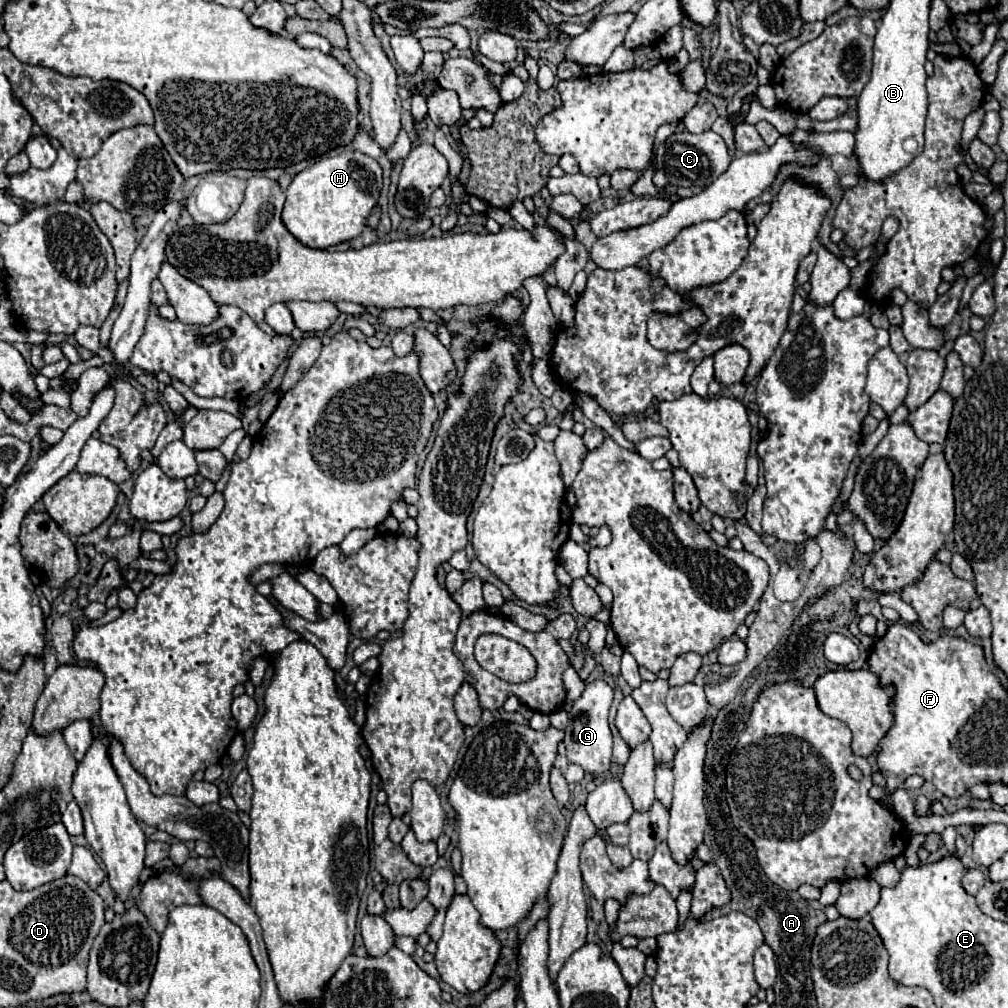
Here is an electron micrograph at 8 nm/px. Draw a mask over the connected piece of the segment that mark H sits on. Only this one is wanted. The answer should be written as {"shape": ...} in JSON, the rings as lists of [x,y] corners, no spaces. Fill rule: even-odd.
{"shape":[[[342,151],[318,159],[300,171],[286,189],[282,221],[286,229],[304,245],[326,249],[358,237],[364,221],[376,205],[382,189],[382,167],[376,159],[360,151]]]}

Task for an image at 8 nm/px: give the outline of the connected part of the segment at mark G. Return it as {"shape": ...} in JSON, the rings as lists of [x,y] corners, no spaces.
{"shape":[[[594,679],[586,683],[580,699],[574,701],[568,711],[568,725],[564,729],[566,737],[566,757],[570,763],[578,763],[586,773],[602,777],[608,773],[612,763],[612,733],[608,727],[608,711],[612,705],[612,687],[604,679]]]}

